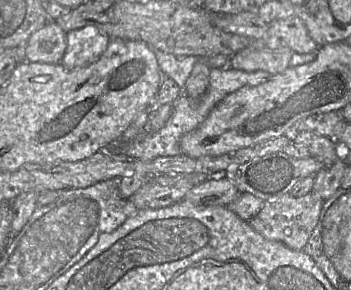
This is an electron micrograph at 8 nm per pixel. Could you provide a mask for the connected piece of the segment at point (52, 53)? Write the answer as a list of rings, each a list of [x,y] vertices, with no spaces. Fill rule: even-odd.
[[[49,20],[44,26],[34,31],[25,46],[26,60],[48,64],[60,63],[67,48],[65,31]]]

